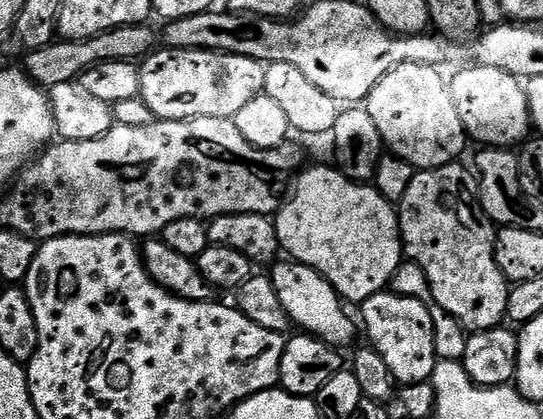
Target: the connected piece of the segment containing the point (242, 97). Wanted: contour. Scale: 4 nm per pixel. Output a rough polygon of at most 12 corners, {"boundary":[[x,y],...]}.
{"boundary":[[161,47],[139,65],[156,120],[233,119],[263,60]]}

